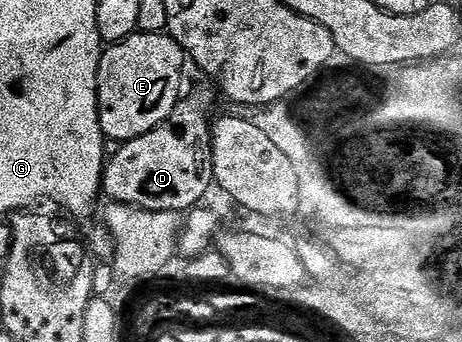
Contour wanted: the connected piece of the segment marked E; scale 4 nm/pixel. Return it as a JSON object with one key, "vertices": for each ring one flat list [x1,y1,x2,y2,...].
{"vertices":[[167,33,127,37,102,50,97,74,97,112,106,140,128,141,151,133,167,121,182,98,181,74,187,56]]}

